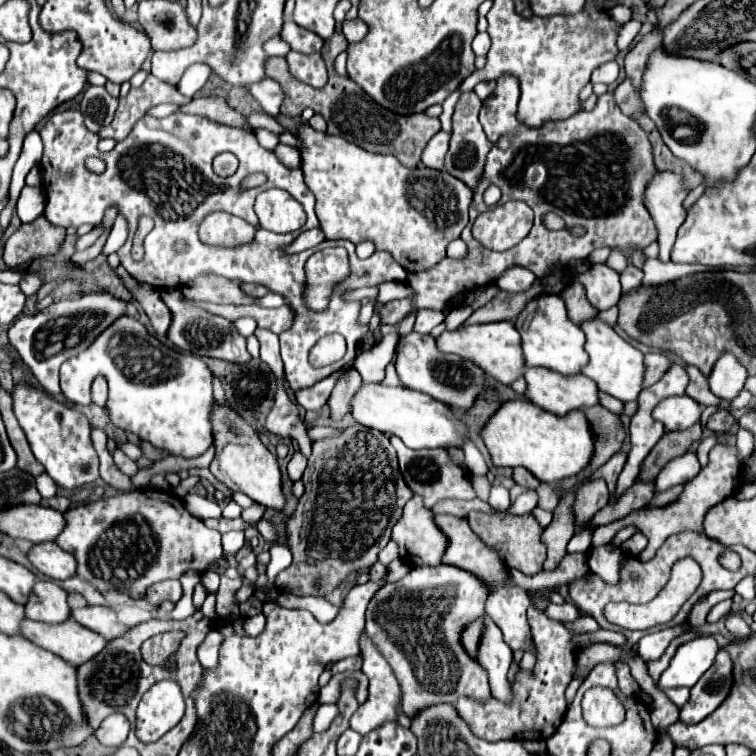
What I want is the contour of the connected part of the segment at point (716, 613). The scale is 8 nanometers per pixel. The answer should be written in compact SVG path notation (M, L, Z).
M726 599L726 601L718 603L718 605L714 605L714 607L710 609L710 613L708 613L708 623L714 623L714 621L718 621L720 617L728 615L730 611L732 611L732 599Z

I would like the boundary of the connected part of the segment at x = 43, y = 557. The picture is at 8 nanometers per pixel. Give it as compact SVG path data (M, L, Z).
M56 543L34 545L28 551L28 559L32 561L32 565L40 573L44 573L50 579L66 581L66 579L72 579L76 575L76 565L78 563L76 563L74 555L70 555L68 551L64 551Z

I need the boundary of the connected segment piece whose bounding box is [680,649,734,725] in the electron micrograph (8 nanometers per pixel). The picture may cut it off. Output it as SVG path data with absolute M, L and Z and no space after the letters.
M720 649L714 665L690 689L690 699L680 709L680 719L688 725L700 723L724 703L724 699L730 695L732 685L734 685L734 665L730 653Z

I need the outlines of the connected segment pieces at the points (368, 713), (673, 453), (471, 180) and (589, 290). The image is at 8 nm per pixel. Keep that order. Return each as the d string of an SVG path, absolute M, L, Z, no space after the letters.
M362 631L362 635L360 635L360 651L362 651L362 659L364 659L362 673L370 679L370 695L368 695L366 703L360 705L360 709L352 715L350 729L358 731L360 735L366 735L374 727L380 727L386 721L398 721L398 711L402 709L402 689L400 689L400 683L398 683L390 663L386 663L384 655L378 651L378 647L374 647L374 641L370 641L366 631Z
M696 423L694 427L690 427L688 431L666 431L664 437L656 443L656 447L650 451L650 455L644 459L642 467L640 467L640 475L638 479L642 483L652 483L658 475L658 471L670 461L676 459L680 455L684 455L688 451L688 447L694 441L700 441L702 437L702 427L700 423Z
M474 91L470 93L462 93L454 117L452 117L452 139L450 139L450 149L446 155L446 171L458 179L462 179L462 183L466 183L472 191L478 185L478 179L482 177L484 165L486 165L486 155L492 147L492 143L486 139L486 133L478 121L478 111L482 107L482 101L478 99L478 95Z
M592 265L586 273L578 275L578 281L584 285L588 301L598 311L616 305L620 299L618 273L612 271L608 265Z

